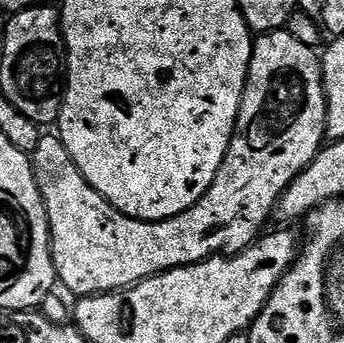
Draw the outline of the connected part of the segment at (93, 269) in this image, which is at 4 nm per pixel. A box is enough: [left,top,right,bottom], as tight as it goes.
[29,28,327,296]

